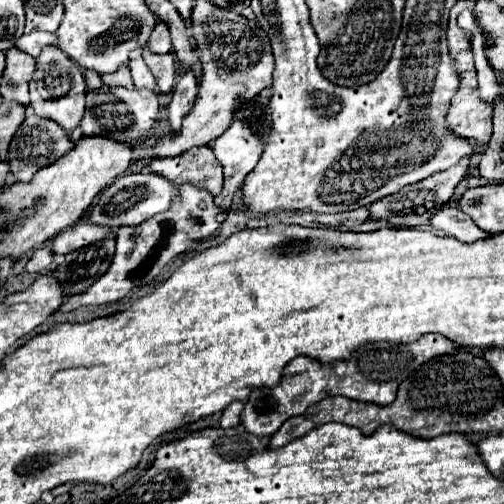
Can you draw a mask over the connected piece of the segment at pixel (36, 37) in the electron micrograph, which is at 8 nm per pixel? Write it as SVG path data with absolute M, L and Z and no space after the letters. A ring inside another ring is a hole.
M31 32L31 34L23 34L17 44L19 50L31 54L33 58L37 58L41 54L43 48L47 46L57 46L57 36L55 34L47 34L47 32Z

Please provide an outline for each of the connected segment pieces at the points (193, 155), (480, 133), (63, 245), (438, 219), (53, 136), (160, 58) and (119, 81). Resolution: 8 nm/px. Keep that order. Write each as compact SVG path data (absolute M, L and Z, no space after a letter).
M209 146L191 148L167 160L151 160L149 170L165 176L173 184L205 184L213 196L219 196L223 190L223 166Z
M467 70L461 76L459 94L453 96L451 108L447 112L447 124L459 136L473 138L477 144L485 146L491 138L491 104L483 102L479 96L477 70Z
M75 224L73 228L67 228L65 232L61 232L59 236L53 238L51 250L55 254L69 254L73 250L79 250L83 246L89 246L89 244L101 240L101 236L109 236L109 232L113 232L113 230L101 228L97 224Z
M441 208L441 212L435 212L431 218L431 228L441 230L447 236L453 236L461 242L475 242L481 238L487 238L489 234L475 226L475 222L461 212L459 208Z
M27 116L25 122L19 126L15 132L11 146L9 146L9 164L11 164L11 174L19 182L29 182L35 172L39 172L43 166L53 164L61 156L65 156L69 150L73 150L73 142L65 136L65 130L59 124L53 124L53 120L45 120L39 116Z
M143 48L143 58L149 66L149 70L153 72L155 80L157 80L157 90L159 92L169 92L175 84L175 60L173 56L167 54L155 54L149 52L149 48Z
M121 68L121 70L111 72L111 74L103 74L101 80L105 86L123 86L123 88L133 90L133 80L131 80L131 74L127 68Z

